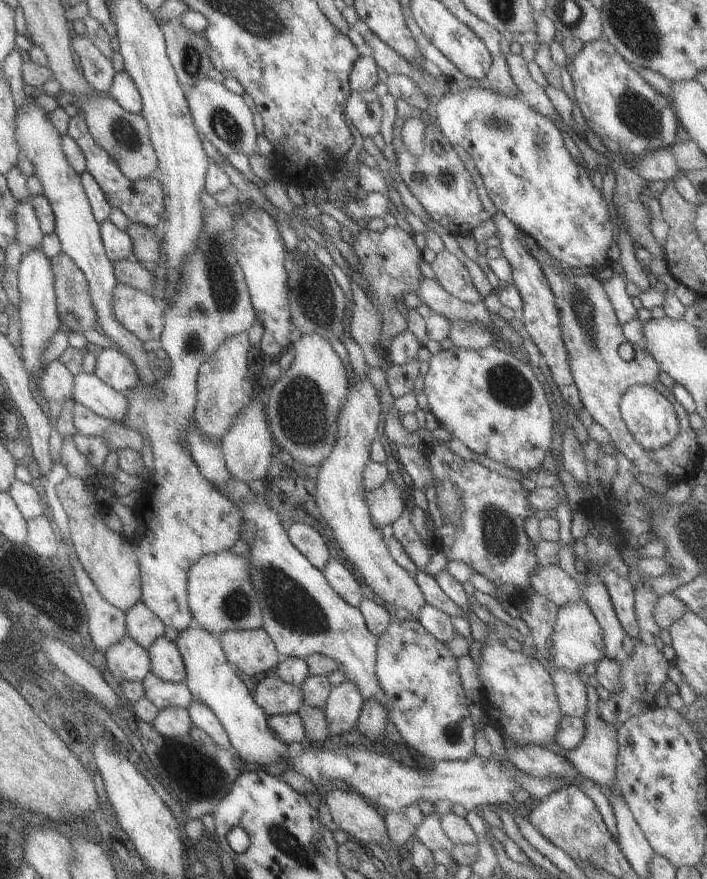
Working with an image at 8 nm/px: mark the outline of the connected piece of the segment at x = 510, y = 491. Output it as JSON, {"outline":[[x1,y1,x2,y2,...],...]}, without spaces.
{"outline":[[434,440,432,444,426,444,424,448,424,456,428,460,430,472,438,482,452,482,460,492,462,492,462,516,458,524,452,524,448,518,444,518,442,510,438,508,436,502,436,486,428,486,424,490,424,494,428,499,428,509,426,511,430,523,431,535,433,543,437,549,443,551,448,561,463,561,480,573,486,580,492,582,504,590,508,596,512,596,512,600,516,600,520,596,519,590,530,586,530,576,535,570,537,559,534,554,534,544,525,532,524,522,527,518,534,517,536,508,528,504,528,492,520,485,520,481,512,478,500,476,500,474,485,468,481,464,468,462,460,456,450,451,440,440]]}

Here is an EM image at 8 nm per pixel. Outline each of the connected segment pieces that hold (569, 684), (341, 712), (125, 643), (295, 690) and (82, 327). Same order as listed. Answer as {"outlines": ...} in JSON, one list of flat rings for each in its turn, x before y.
{"outlines":[[[548,667,552,674,557,702,562,715,584,717,588,710,588,687,576,672,556,672]],[[344,680,332,687,326,705,322,708,330,728,330,736,337,739,343,732,350,732,360,717,364,698,352,680]],[[127,635,103,654,109,672,121,681,142,682,150,674,149,653]],[[273,673,262,677,252,696,268,717,297,713,304,704,304,694,300,685,284,682]],[[64,252,52,258,51,262,59,330,82,333,88,328,95,328,96,310,90,302,84,274]]]}

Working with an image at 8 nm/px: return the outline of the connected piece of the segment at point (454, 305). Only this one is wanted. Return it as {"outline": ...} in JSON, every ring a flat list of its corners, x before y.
{"outline":[[422,274,414,293,422,300,422,304,432,310,432,314,440,314,444,318,452,318,452,320,458,318,458,320,466,320,466,322,494,324,483,302,472,304,454,298,445,292,436,280,426,278]]}

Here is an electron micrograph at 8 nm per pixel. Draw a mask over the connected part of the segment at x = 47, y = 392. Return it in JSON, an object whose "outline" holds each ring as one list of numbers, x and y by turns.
{"outline":[[54,360,44,368,44,374,35,382,35,388,48,402,72,399,75,376,60,360]]}

